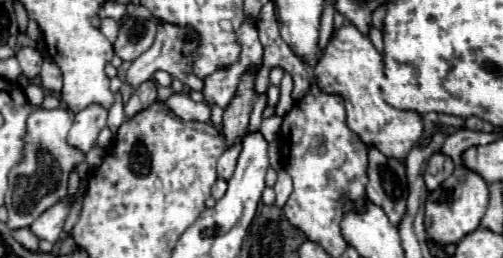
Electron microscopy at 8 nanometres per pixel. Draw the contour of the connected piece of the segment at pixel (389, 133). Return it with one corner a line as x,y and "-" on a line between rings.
346,23
334,29
330,45
326,45
318,63
312,67
312,83
328,95
340,95
346,101
348,127
368,145
380,149
386,157
404,159
408,151
422,137
422,119
416,111
400,111
390,107
380,91
382,79
382,55
376,51
368,35
364,35
354,23

